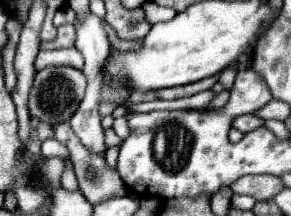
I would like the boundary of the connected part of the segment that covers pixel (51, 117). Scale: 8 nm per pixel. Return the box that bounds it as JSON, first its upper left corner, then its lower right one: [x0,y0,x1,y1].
[29,67,85,125]

